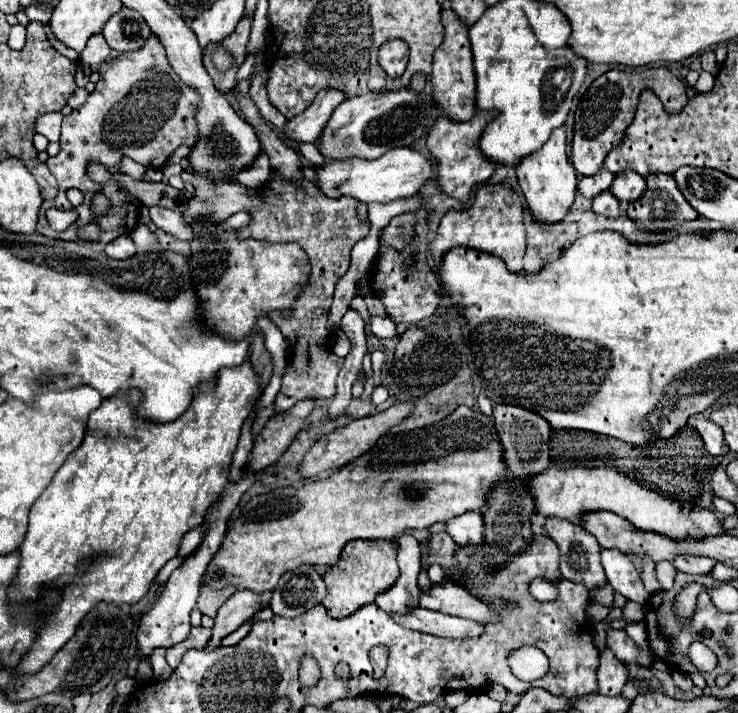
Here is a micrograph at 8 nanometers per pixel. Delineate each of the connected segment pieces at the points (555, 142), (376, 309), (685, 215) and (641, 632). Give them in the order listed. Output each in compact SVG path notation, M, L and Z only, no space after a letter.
M565 127L555 129L549 141L539 151L525 157L517 165L517 181L523 191L527 209L531 211L533 219L539 225L553 225L565 219L577 191L577 173L571 161L567 159L567 151L565 151Z
M367 295L367 297L365 297L365 303L367 303L367 307L369 307L369 313L371 313L371 315L387 317L387 313L385 313L385 307L383 307L383 303L381 303L381 299L379 299L379 297Z
M649 175L647 191L641 199L629 203L627 217L633 219L641 231L661 233L673 231L683 221L693 221L699 215L685 201L671 175Z
M631 623L631 625L627 625L627 627L625 627L625 631L627 631L627 635L635 641L635 645L637 645L639 649L643 649L643 651L647 651L647 649L649 649L647 631L645 631L645 627L643 627L641 623Z

